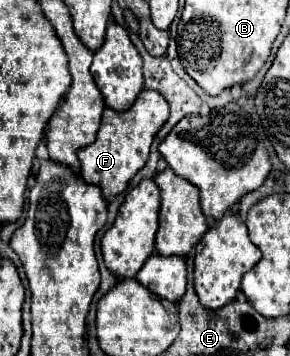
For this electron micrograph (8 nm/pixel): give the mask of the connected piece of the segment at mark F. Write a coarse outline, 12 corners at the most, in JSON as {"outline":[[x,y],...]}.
{"outline":[[144,89],[128,111],[104,109],[78,151],[82,179],[106,199],[144,167],[168,119]]}

